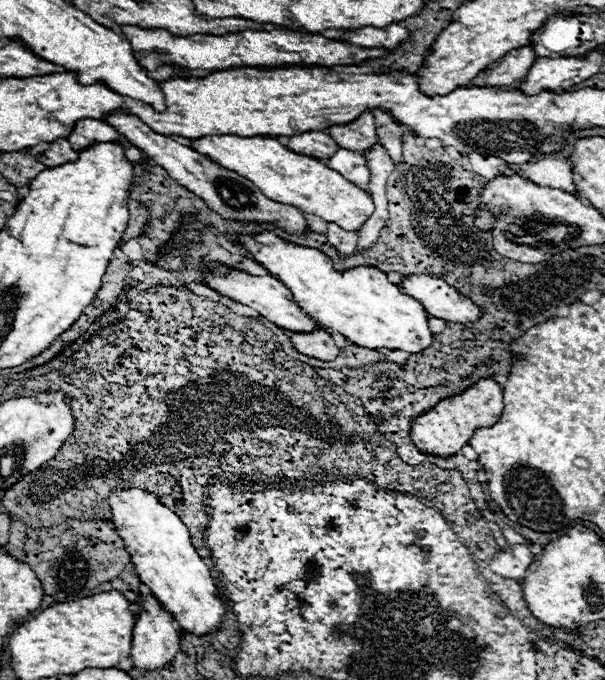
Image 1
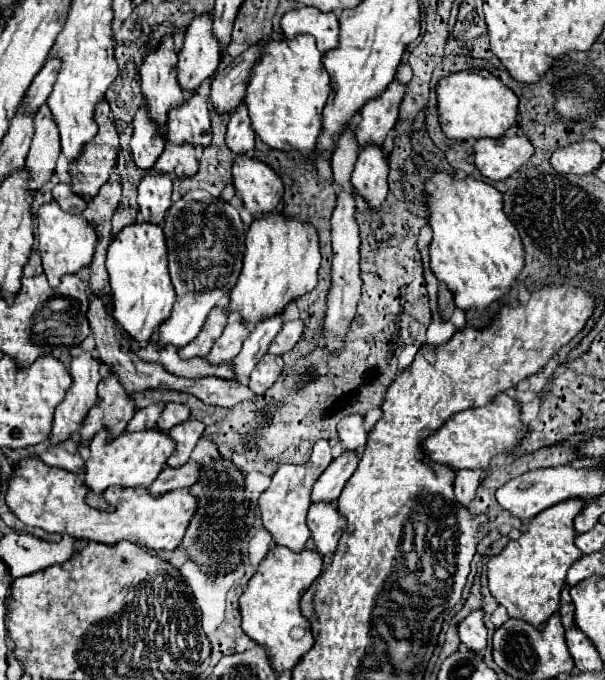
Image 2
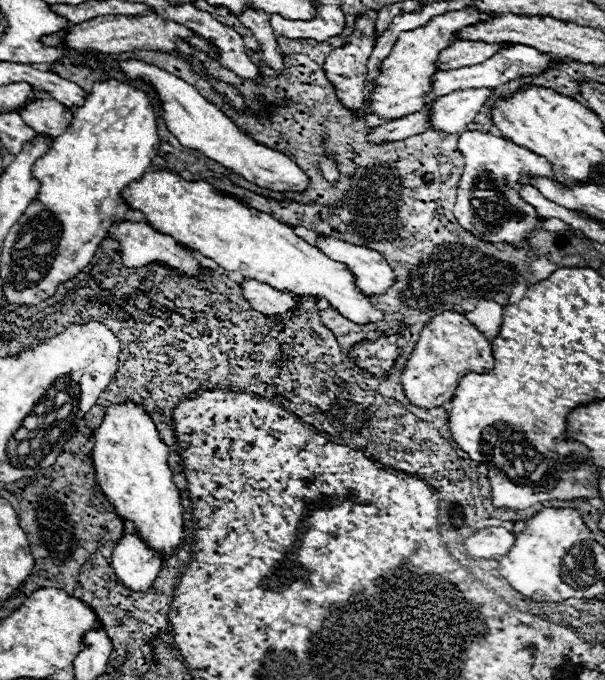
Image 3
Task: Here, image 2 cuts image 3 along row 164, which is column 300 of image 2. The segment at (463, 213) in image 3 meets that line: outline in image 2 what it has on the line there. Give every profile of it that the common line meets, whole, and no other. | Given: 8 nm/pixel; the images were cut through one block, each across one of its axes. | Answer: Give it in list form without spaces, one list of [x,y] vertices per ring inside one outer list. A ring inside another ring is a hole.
[[[318,440],[312,448],[310,460],[306,464],[282,464],[272,474],[272,484],[260,494],[258,498],[258,512],[262,518],[264,528],[270,532],[272,542],[278,546],[286,546],[294,552],[300,552],[306,548],[306,542],[310,538],[310,530],[306,528],[306,512],[310,508],[310,488],[318,480],[318,476],[324,472],[324,468],[332,462],[330,444],[328,440]]]

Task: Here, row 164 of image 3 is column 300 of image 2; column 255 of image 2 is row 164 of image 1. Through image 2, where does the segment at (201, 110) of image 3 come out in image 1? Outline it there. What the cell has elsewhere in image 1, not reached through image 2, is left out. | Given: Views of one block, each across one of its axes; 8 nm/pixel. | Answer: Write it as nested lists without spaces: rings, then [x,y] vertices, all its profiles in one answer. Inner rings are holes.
[[[204,136],[200,140],[194,140],[194,150],[210,156],[220,166],[252,180],[260,188],[260,192],[264,192],[264,196],[268,196],[270,200],[296,206],[308,214],[320,216],[326,222],[334,222],[348,232],[360,232],[364,222],[374,212],[372,196],[366,190],[348,182],[342,174],[332,172],[332,168],[324,166],[322,162],[288,150],[276,138]]]

